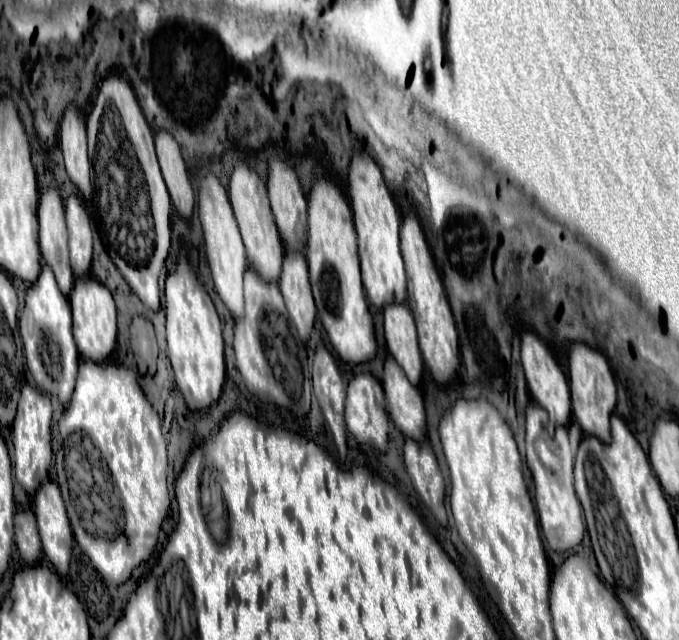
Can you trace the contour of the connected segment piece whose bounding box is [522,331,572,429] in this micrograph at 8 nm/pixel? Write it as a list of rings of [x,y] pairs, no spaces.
[[[526,331],[522,335],[522,365],[524,365],[524,373],[526,373],[526,381],[528,381],[532,397],[550,415],[550,429],[556,427],[556,425],[566,425],[568,419],[570,419],[570,411],[572,411],[572,405],[570,405],[570,387],[568,387],[566,375],[560,369],[560,365],[554,359],[554,355],[550,353],[548,345],[534,331]]]

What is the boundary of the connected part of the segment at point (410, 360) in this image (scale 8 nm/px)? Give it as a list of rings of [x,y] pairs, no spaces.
[[[390,303],[384,307],[384,337],[390,355],[404,369],[412,385],[420,385],[424,359],[418,347],[416,323],[406,303]]]

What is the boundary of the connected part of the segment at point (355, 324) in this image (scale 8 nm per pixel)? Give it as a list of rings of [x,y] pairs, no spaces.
[[[320,177],[308,195],[308,243],[306,259],[318,317],[328,333],[334,351],[346,363],[364,363],[376,355],[374,323],[360,275],[356,231],[352,211],[342,191],[328,179]]]

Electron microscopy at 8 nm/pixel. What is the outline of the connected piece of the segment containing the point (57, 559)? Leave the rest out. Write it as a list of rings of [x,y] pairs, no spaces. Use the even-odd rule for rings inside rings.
[[[44,481],[44,485],[36,491],[34,513],[46,557],[52,561],[52,565],[62,577],[68,575],[74,535],[62,493],[54,481]]]

